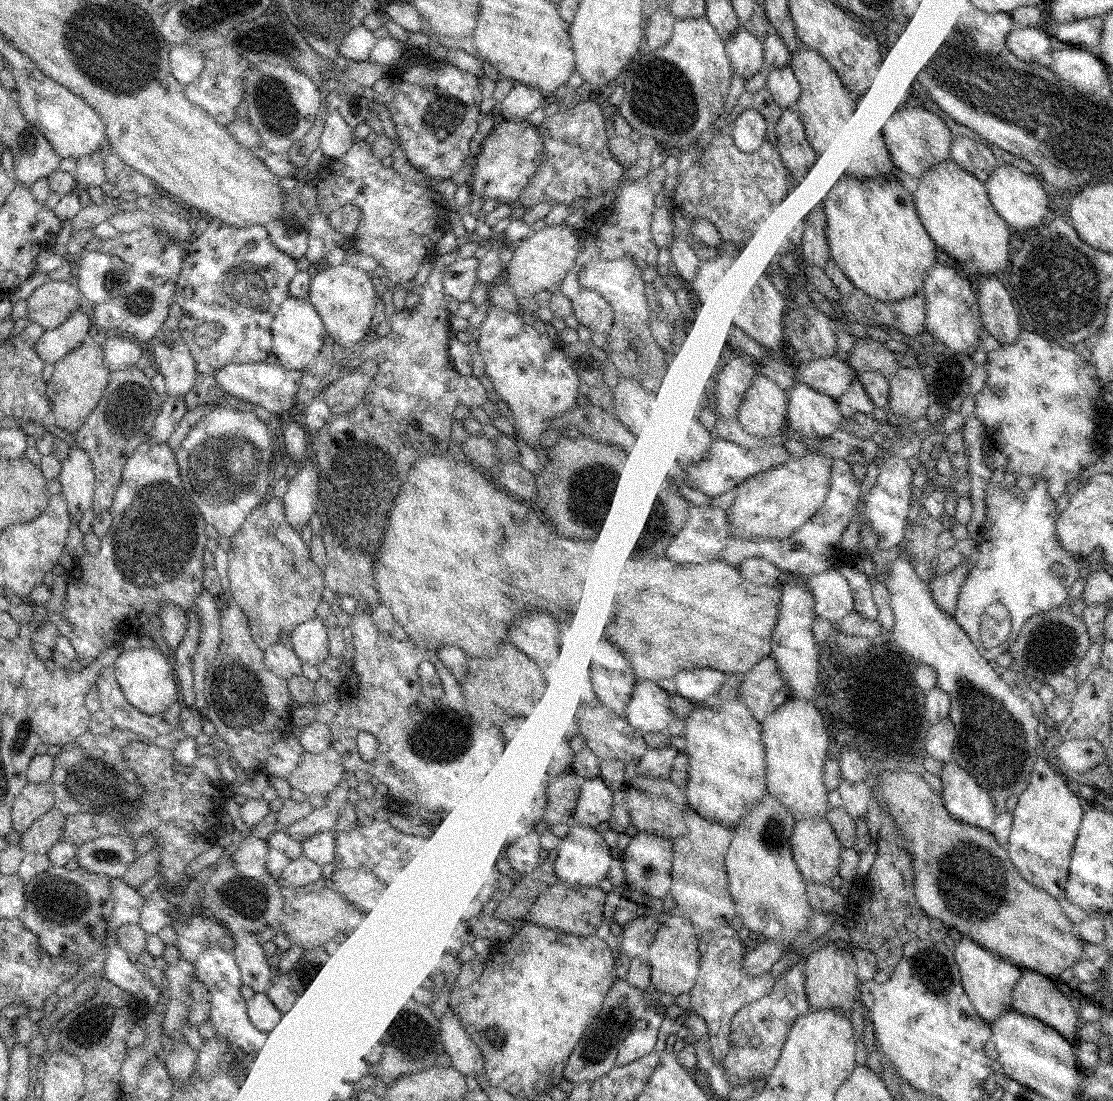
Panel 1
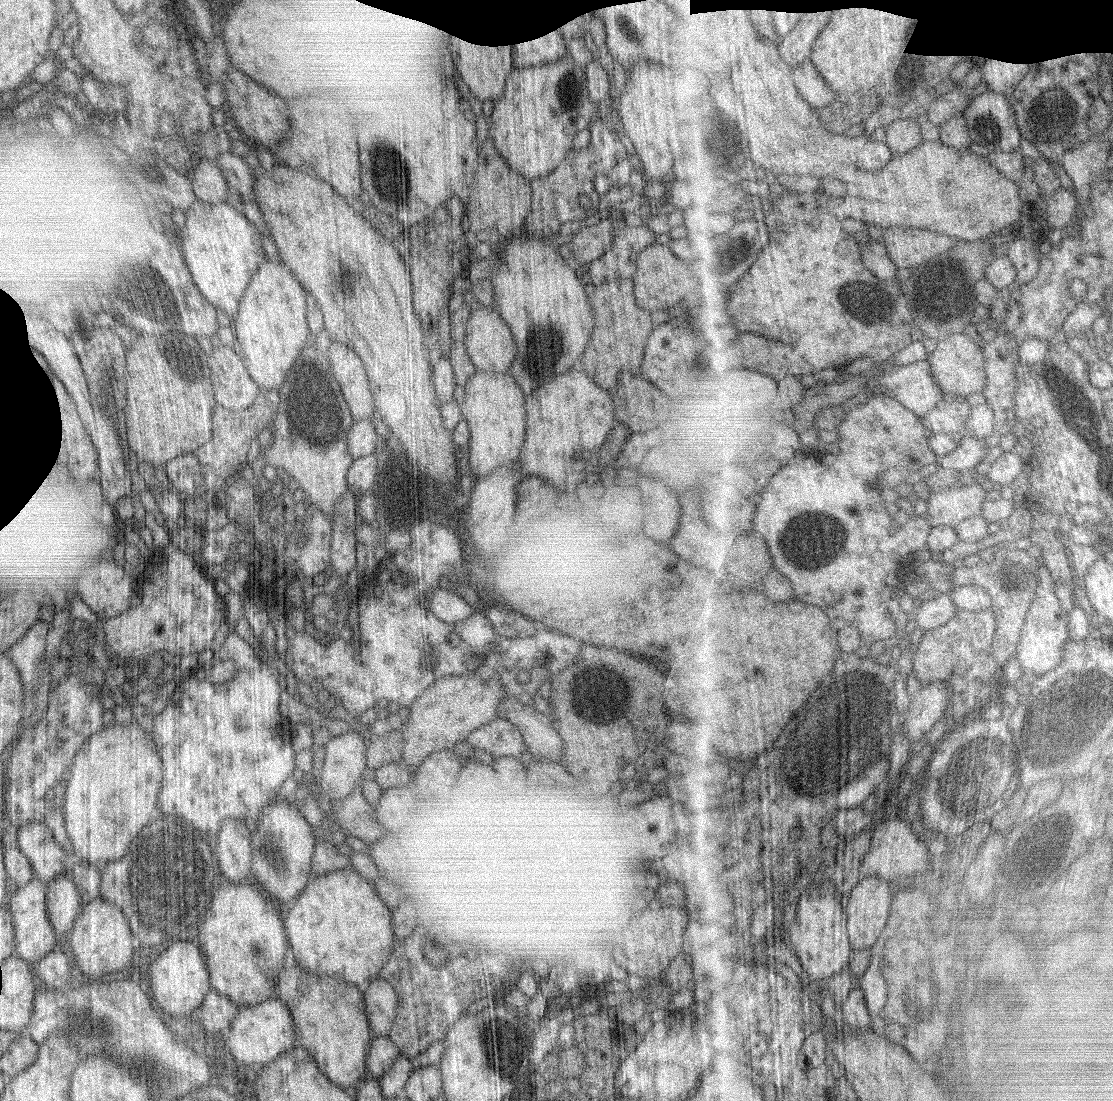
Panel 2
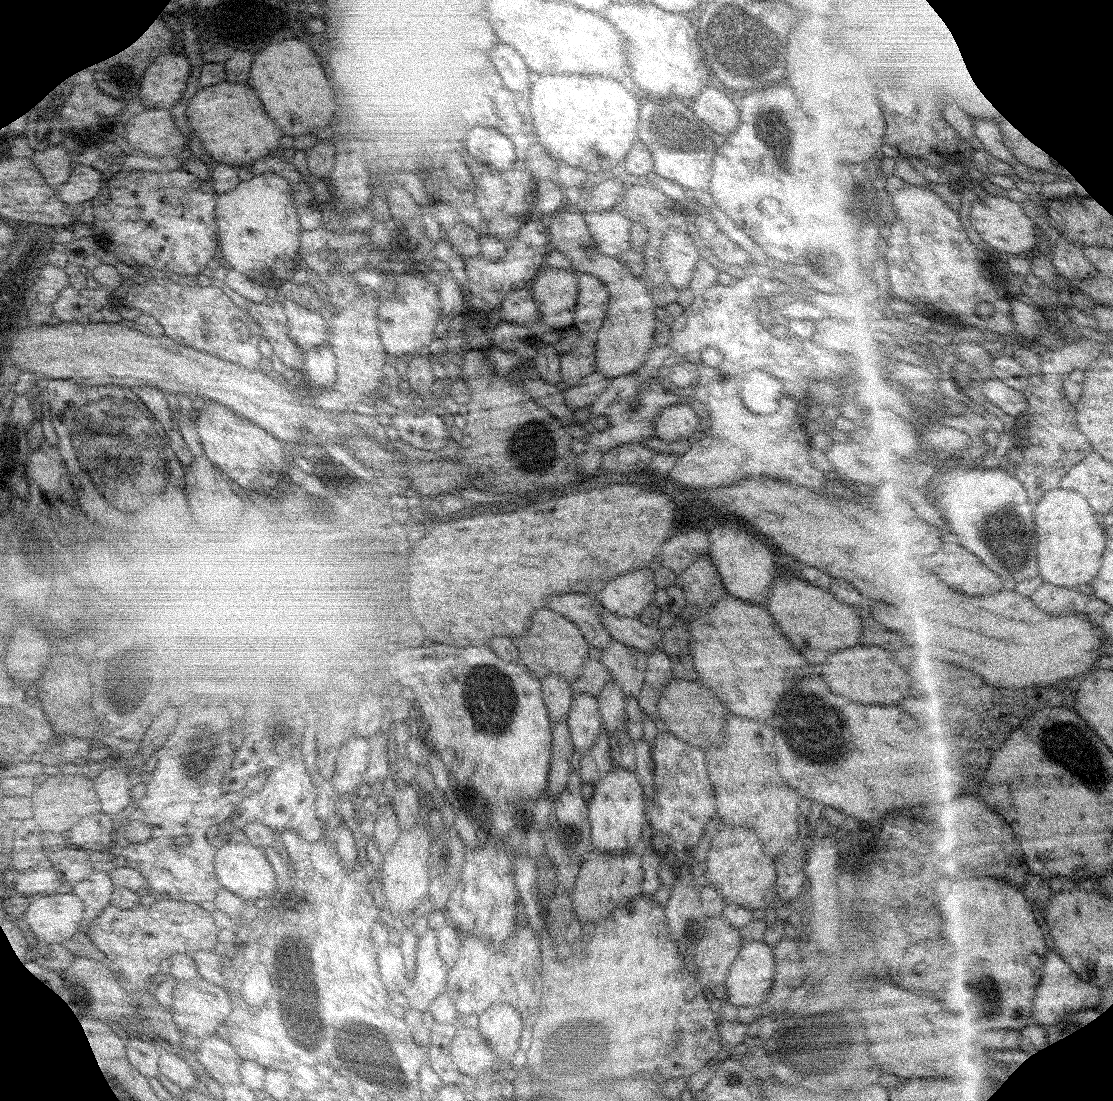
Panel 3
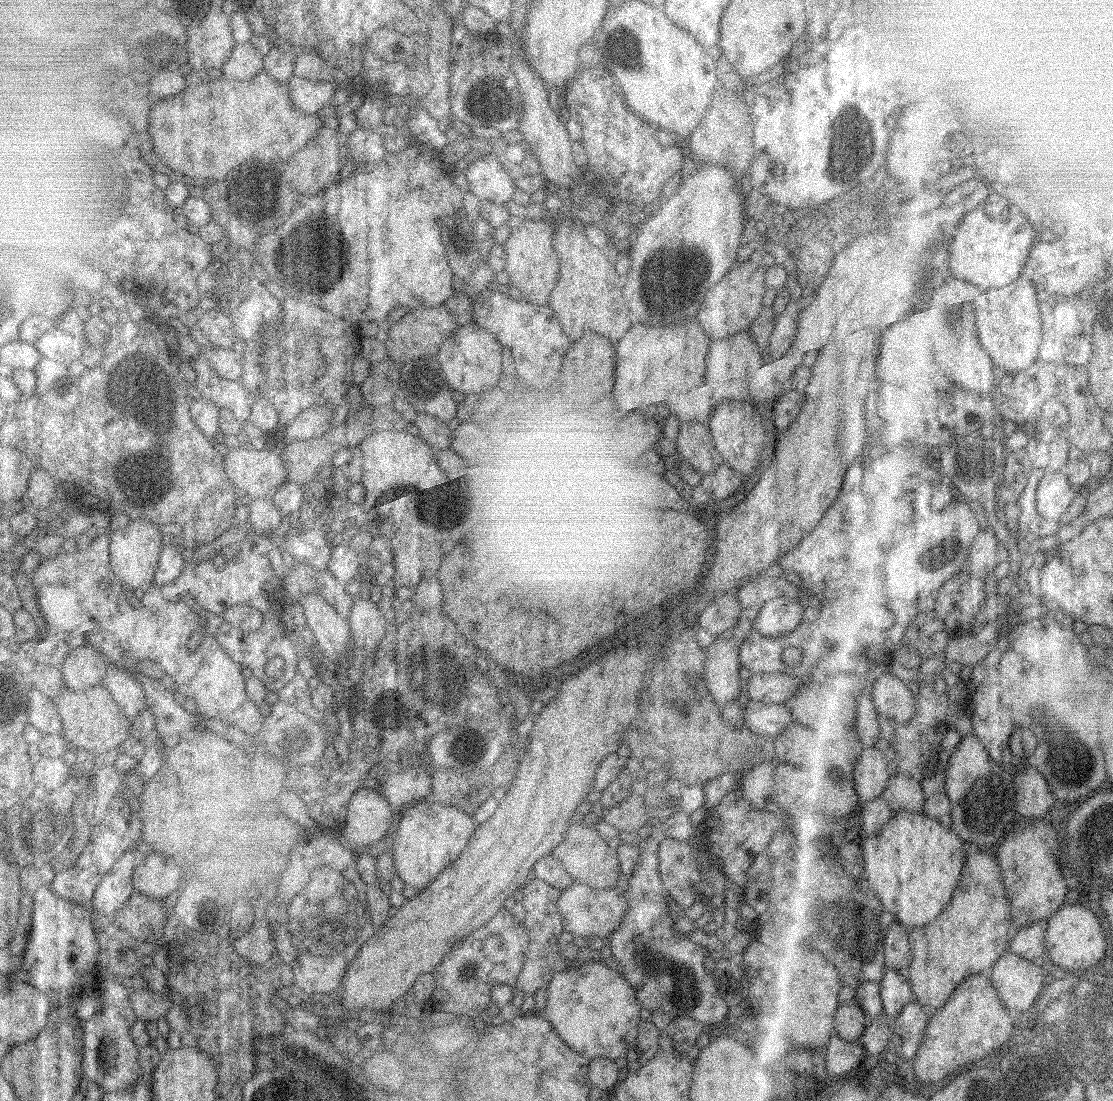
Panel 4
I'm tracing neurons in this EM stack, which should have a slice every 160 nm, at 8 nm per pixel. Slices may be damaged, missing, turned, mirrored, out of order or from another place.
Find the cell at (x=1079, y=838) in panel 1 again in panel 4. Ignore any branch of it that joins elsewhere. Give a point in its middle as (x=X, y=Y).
(x=988, y=247)

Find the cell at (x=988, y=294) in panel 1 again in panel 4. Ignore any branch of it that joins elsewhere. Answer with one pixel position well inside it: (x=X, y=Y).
(x=1033, y=798)

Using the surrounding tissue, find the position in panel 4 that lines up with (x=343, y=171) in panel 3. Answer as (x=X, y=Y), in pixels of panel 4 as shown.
(x=702, y=1001)

